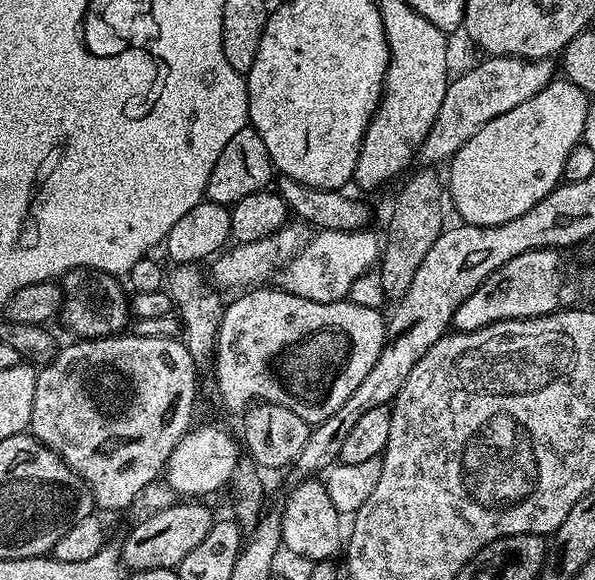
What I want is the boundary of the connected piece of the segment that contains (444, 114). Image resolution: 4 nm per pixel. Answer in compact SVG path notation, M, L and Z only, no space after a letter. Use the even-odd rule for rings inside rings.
M491 56L481 58L474 68L466 70L462 76L454 75L449 82L449 89L443 98L443 106L439 106L439 115L435 118L435 122L431 126L431 130L427 134L427 138L423 138L419 160L425 166L437 166L442 162L448 162L453 159L453 155L459 150L459 146L463 146L463 142L467 142L467 138L471 138L471 134L475 134L487 122L491 122L491 118L499 118L499 114L507 114L507 110L511 110L514 106L527 102L527 98L535 98L535 94L539 94L539 90L546 88L555 78L553 72L554 61L548 60L526 60L520 56Z

